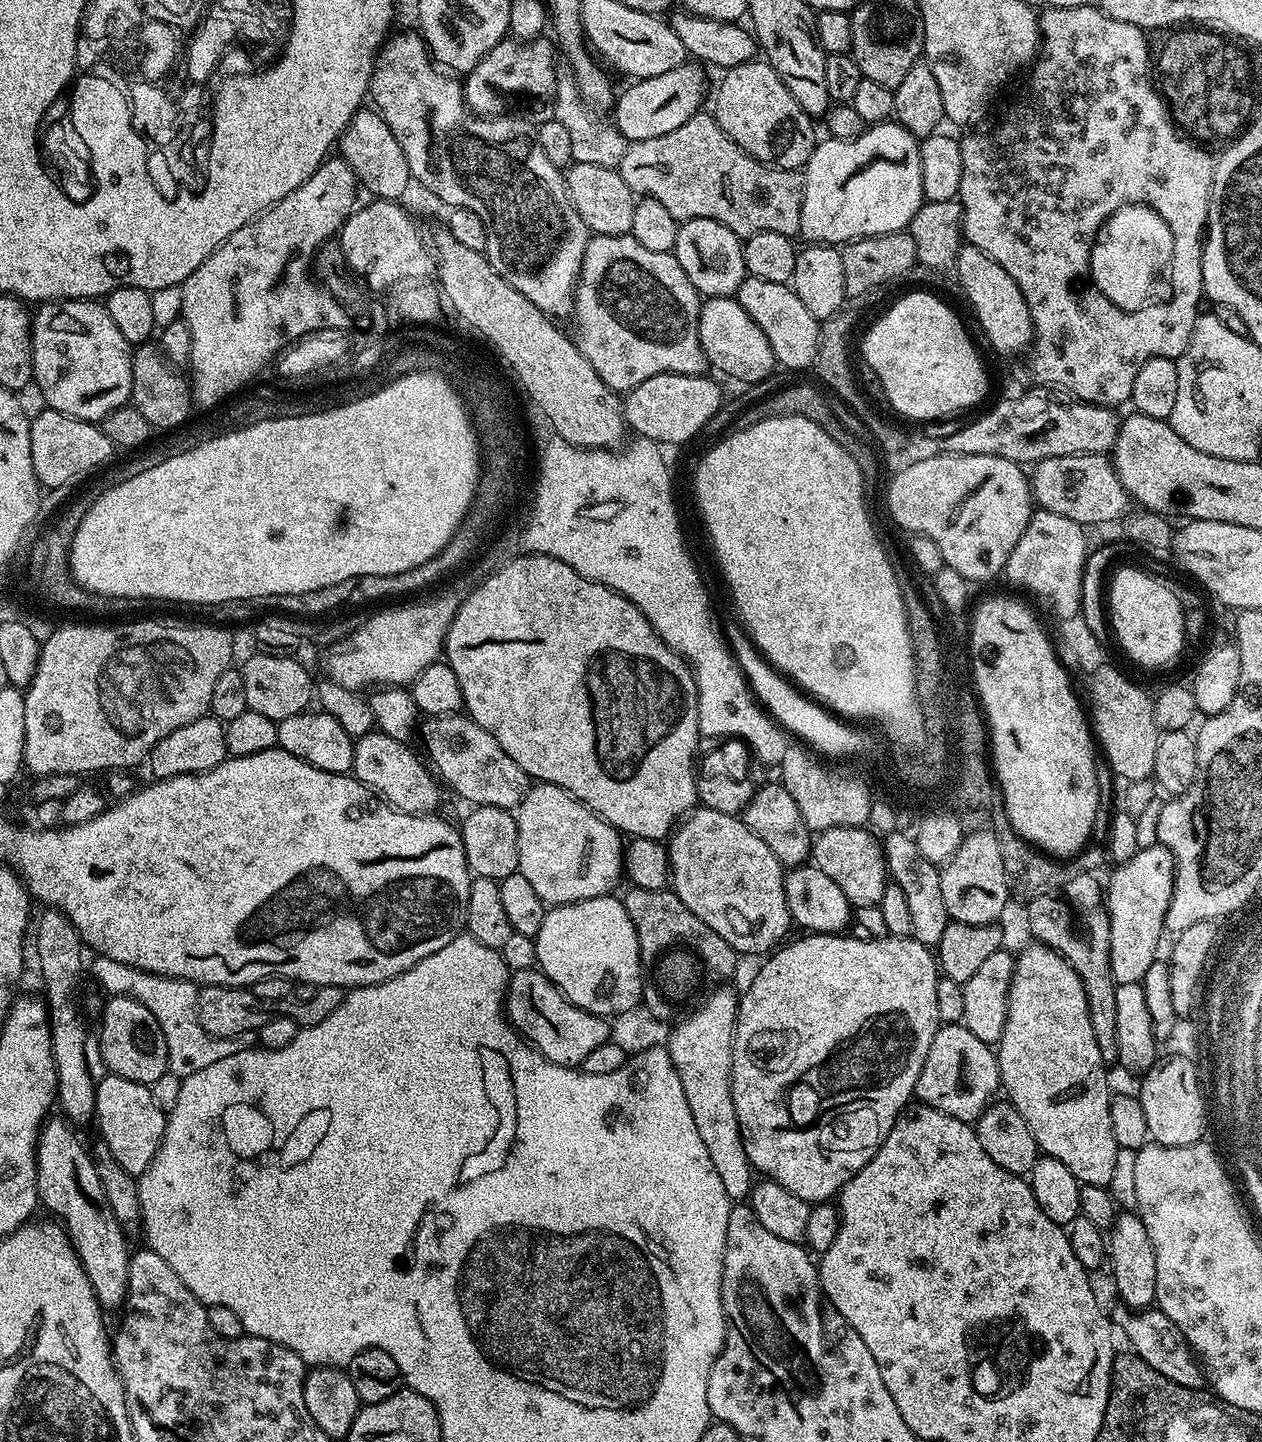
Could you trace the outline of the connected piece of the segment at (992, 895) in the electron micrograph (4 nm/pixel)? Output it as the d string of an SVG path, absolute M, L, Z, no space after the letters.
M990 830L972 832L960 841L960 847L943 865L940 873L942 902L949 917L958 924L991 924L999 921L1004 907L1008 904L1010 883L1003 872L1001 856L997 853L997 843Z

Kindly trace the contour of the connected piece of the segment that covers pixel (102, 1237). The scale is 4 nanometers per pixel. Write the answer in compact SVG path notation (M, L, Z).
M63 1119L51 1120L41 1127L40 1136L36 1140L36 1195L39 1203L43 1207L45 1204L57 1216L53 1217L67 1232L80 1258L80 1265L96 1291L101 1309L116 1308L128 1299L129 1237L118 1218L114 1218L110 1202L106 1202L91 1151L86 1144L84 1148L76 1133L79 1131Z

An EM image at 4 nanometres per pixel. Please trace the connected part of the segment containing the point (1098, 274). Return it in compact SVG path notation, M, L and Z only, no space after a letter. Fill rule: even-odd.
M1124 204L1107 218L1095 233L1089 249L1089 271L1093 287L1102 295L1114 298L1122 306L1140 304L1144 278L1166 260L1173 246L1173 234L1162 217L1142 204Z

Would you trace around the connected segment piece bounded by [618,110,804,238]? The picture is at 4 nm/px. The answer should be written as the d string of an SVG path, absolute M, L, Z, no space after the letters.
M704 110L695 112L686 122L682 122L682 126L678 126L678 130L670 130L670 134L629 143L618 171L633 194L640 198L657 200L663 208L670 210L677 222L710 218L714 222L722 222L722 226L734 230L734 234L741 238L763 232L795 237L800 231L800 207L804 197L801 173L758 162L740 149L724 133L722 126L718 126L715 118Z

